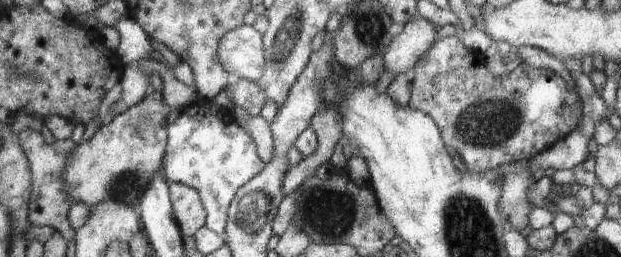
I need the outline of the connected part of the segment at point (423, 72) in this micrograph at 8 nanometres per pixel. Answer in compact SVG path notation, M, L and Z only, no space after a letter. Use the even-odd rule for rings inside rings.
M456 34L441 38L432 45L429 53L416 65L415 74L412 100L408 106L428 114L437 123L445 146L459 156L460 167L471 172L486 172L533 159L573 133L583 117L582 107L577 104L581 99L558 75L522 62L506 77L492 77L483 55L467 49Z

